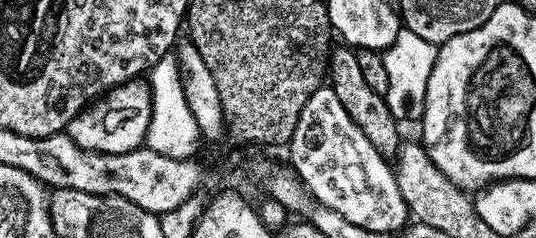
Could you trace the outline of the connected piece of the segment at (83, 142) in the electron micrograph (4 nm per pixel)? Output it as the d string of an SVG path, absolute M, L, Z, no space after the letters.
M144 79L128 80L126 84L120 84L106 92L104 96L92 101L76 118L69 123L67 135L79 146L83 146L92 152L106 152L107 154L123 154L142 147L145 135L151 122L151 98L149 86Z

